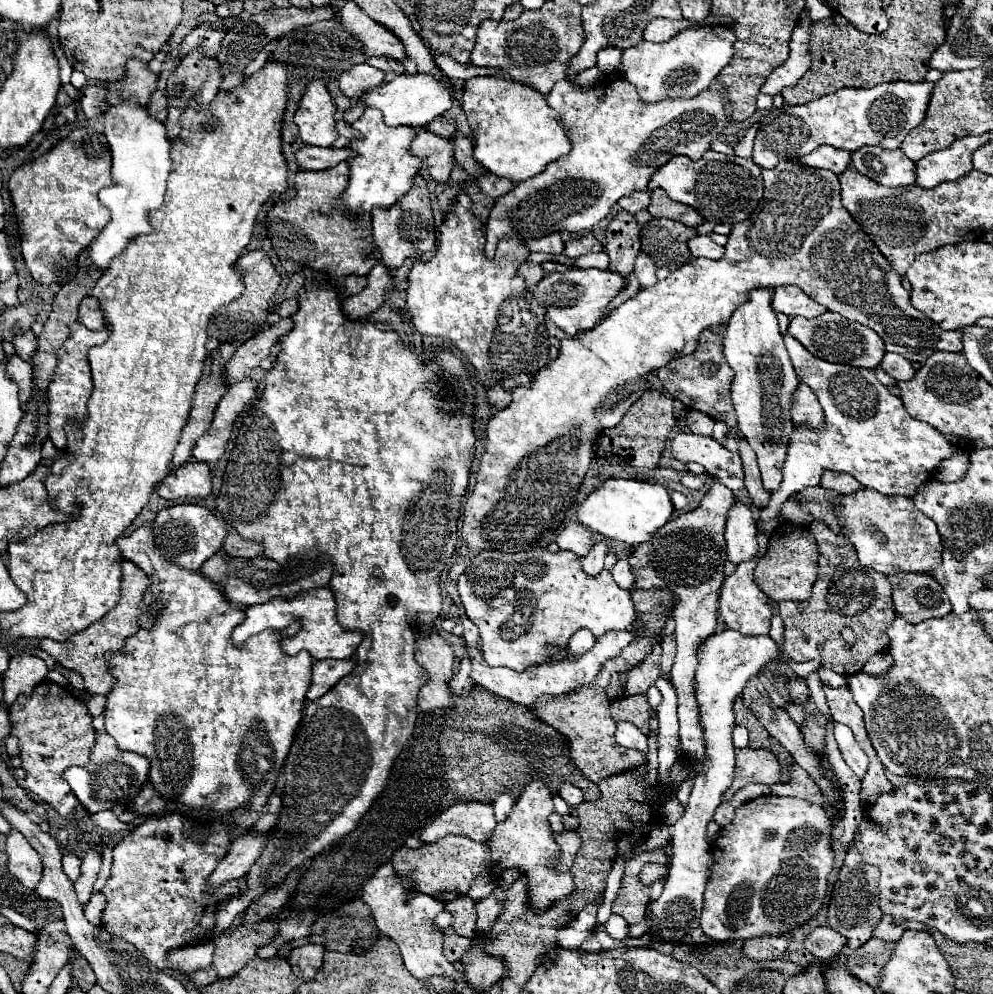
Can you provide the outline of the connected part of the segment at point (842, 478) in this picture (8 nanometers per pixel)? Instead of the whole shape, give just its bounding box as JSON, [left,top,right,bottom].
[819,470,861,494]

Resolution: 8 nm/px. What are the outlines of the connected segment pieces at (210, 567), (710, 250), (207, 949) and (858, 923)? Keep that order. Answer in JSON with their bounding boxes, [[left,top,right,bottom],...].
[[201,554,229,582],[687,236,723,260],[169,942,213,974],[827,846,883,950]]

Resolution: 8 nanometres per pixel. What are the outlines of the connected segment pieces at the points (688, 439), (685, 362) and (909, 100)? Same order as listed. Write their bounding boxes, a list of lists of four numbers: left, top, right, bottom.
[[671,432,743,492],[657,330,739,432],[753,82,933,168]]

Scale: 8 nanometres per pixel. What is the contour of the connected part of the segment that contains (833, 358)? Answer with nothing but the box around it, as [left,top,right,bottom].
[787,312,885,368]

